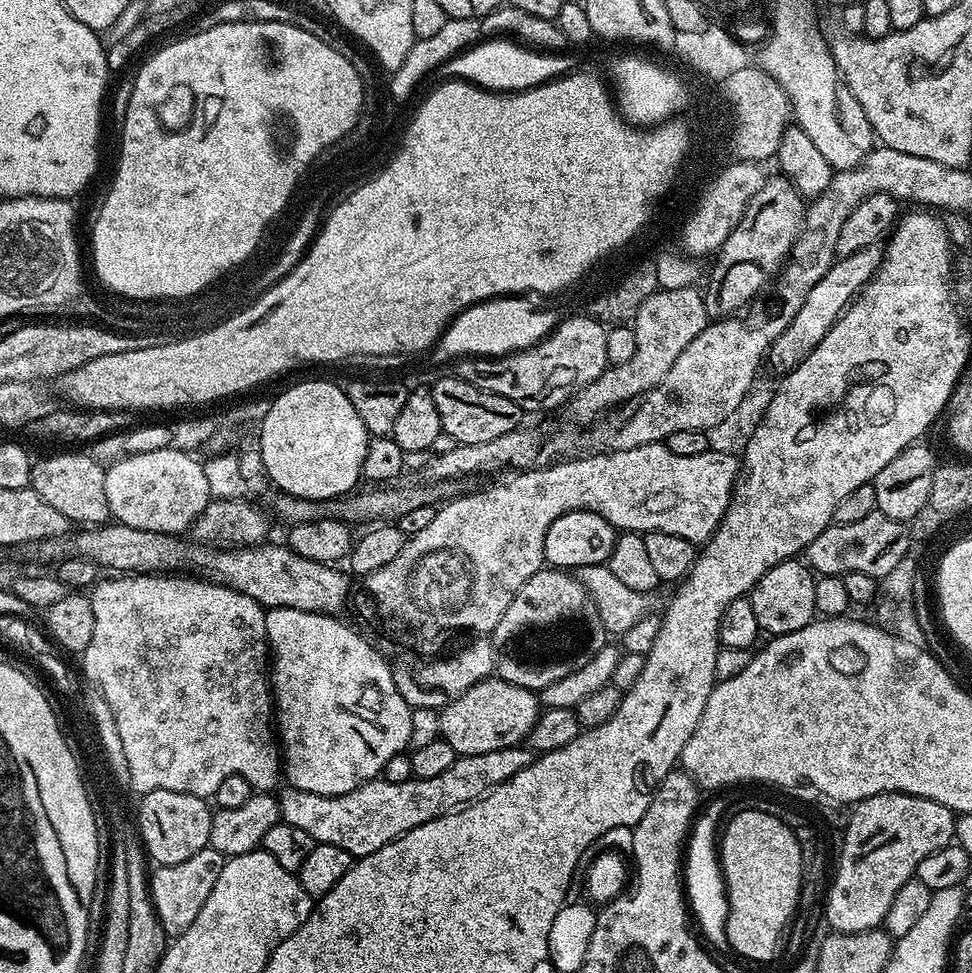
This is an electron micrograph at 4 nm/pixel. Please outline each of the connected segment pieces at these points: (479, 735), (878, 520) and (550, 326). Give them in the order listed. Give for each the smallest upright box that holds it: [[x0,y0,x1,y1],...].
[[439,678,542,756],[806,511,912,580],[430,296,562,364]]

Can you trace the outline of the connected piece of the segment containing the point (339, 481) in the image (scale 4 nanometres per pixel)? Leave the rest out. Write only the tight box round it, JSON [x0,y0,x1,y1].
[258,380,369,502]

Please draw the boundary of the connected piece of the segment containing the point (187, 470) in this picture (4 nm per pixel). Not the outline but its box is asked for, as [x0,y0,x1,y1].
[104,447,213,533]

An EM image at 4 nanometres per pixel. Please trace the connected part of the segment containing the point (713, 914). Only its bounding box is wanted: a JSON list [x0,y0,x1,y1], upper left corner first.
[684,798,729,952]

